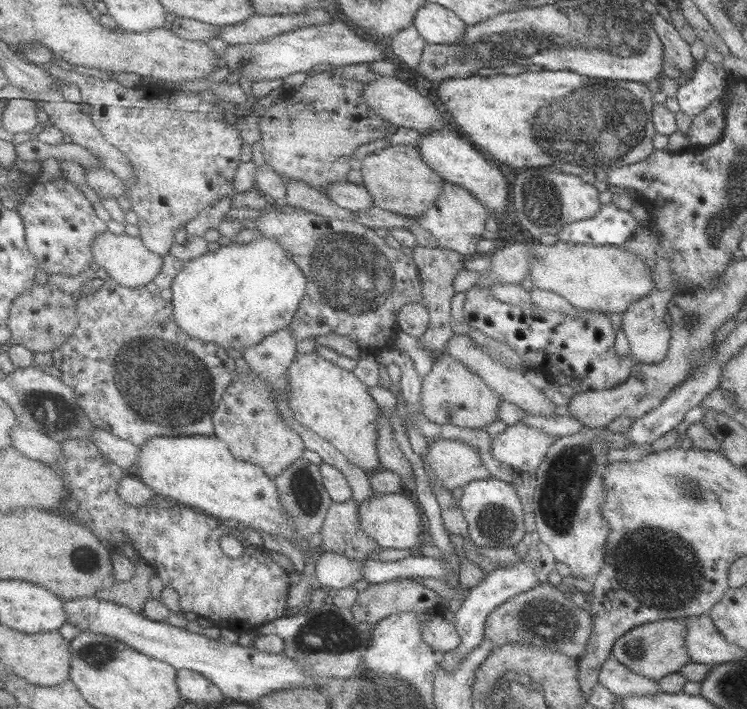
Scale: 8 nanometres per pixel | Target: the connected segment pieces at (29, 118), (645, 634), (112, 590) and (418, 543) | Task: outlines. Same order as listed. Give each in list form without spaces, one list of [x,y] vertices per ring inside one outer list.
[[[33,99],[8,100],[2,112],[2,126],[13,134],[19,132],[31,133],[39,124],[37,116],[38,103]]]
[[[667,618],[655,622],[644,622],[635,628],[631,628],[626,634],[615,640],[611,656],[626,666],[631,672],[648,678],[659,680],[663,676],[677,673],[685,663],[689,663],[685,641],[685,619]]]
[[[140,559],[135,568],[135,576],[126,581],[117,580],[109,588],[94,594],[101,600],[116,602],[128,606],[134,611],[142,612],[151,598],[151,578],[155,571],[145,560]]]
[[[408,492],[377,495],[367,502],[359,503],[359,521],[361,529],[383,548],[408,548],[413,552],[419,552],[421,546],[427,543],[425,515],[415,497]]]

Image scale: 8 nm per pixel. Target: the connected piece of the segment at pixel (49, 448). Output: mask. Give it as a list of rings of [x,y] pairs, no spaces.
[[[15,428],[10,432],[13,440],[12,446],[19,449],[25,456],[31,456],[33,460],[44,463],[55,462],[62,454],[62,443],[53,440],[44,432],[27,430],[27,428]]]

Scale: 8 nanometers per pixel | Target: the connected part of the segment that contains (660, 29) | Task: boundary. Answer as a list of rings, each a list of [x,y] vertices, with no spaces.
[[[657,13],[650,14],[650,16],[653,31],[657,34],[661,47],[663,47],[662,74],[681,87],[692,78],[696,68],[695,61],[690,54],[690,46],[683,41],[683,38],[665,18]]]

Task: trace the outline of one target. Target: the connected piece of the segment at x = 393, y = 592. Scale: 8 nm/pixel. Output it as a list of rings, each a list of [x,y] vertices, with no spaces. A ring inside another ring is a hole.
[[[400,578],[395,581],[387,582],[385,584],[371,584],[363,591],[357,602],[352,606],[355,618],[359,622],[368,622],[369,624],[376,624],[380,620],[387,618],[389,615],[399,612],[430,612],[439,610],[441,604],[439,594],[416,580],[410,578]]]

